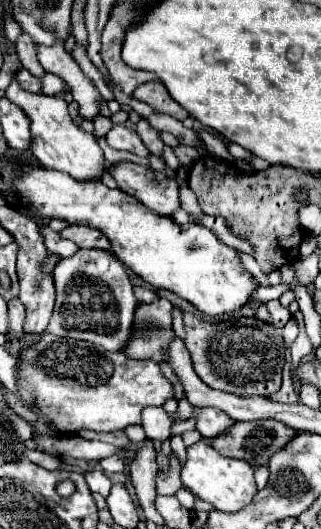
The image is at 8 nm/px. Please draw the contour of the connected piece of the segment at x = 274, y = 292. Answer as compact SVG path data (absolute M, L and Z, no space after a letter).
M279 284L270 287L259 286L252 294L254 301L259 301L261 303L266 303L272 299L279 298L284 292L291 290L294 291L294 288L290 285Z

